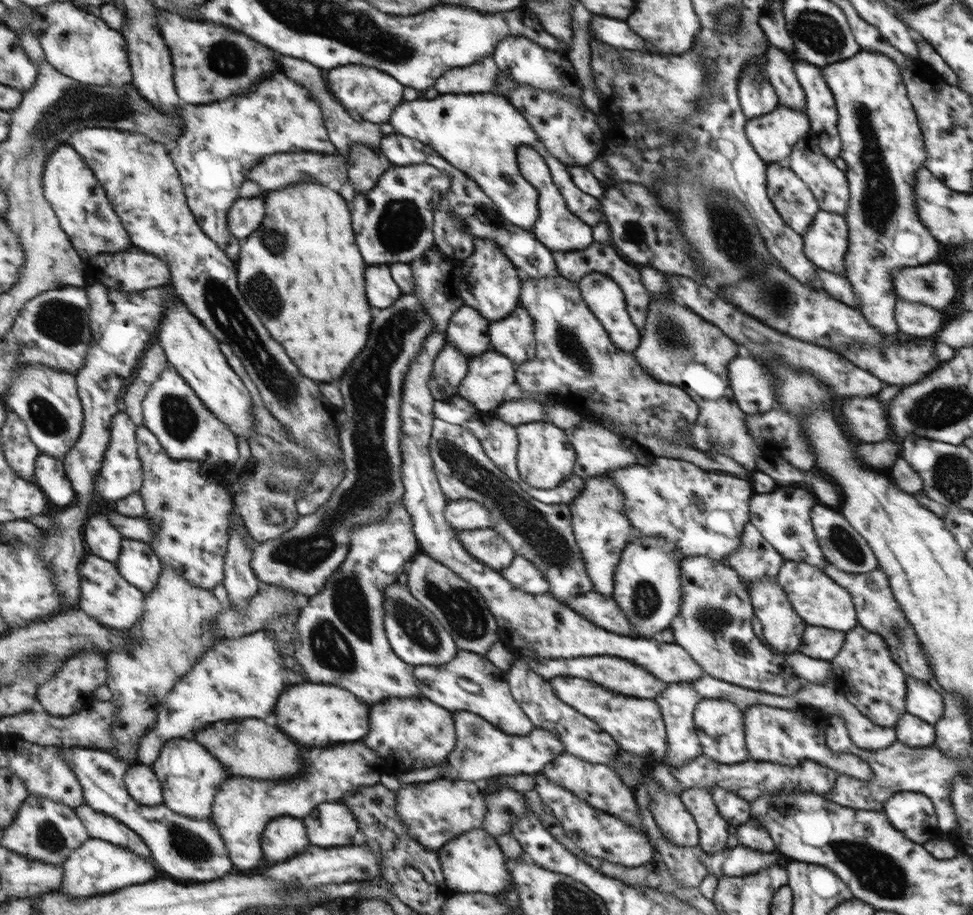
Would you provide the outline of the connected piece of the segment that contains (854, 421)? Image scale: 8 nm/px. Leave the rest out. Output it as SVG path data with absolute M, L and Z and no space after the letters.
M850 398L842 404L842 416L848 424L852 438L860 442L882 442L892 438L892 426L888 424L880 402L872 398Z

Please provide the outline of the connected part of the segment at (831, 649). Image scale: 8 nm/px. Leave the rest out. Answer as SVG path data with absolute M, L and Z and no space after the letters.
M808 625L801 634L800 651L806 656L831 661L846 642L844 632Z

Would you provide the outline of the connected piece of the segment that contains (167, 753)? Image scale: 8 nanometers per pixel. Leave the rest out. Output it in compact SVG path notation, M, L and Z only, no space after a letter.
M172 739L167 741L161 757L152 766L163 781L165 804L181 815L195 819L210 819L223 784L233 774L206 745L198 739Z

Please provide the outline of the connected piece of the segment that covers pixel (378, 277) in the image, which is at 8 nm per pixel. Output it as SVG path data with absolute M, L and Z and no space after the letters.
M372 265L368 268L368 300L378 308L392 306L401 297L399 286L391 277L388 265Z

